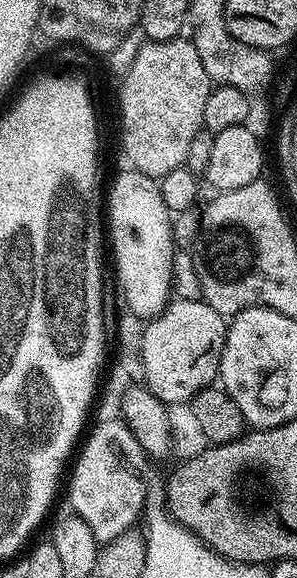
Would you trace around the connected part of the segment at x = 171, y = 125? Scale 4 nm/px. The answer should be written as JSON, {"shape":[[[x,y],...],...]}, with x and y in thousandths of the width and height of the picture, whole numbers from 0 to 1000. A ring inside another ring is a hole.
{"shape":[[[492,69],[488,78],[468,81],[468,95],[455,95],[455,109],[441,109],[418,133],[404,135],[401,147],[407,170],[394,182],[407,187],[407,258],[434,277],[431,284],[465,299],[519,310],[559,306],[576,296],[613,291],[643,240],[657,240],[684,220],[684,185],[697,180],[710,152],[704,131],[697,123],[684,123],[670,88],[657,88],[646,69]]]}

